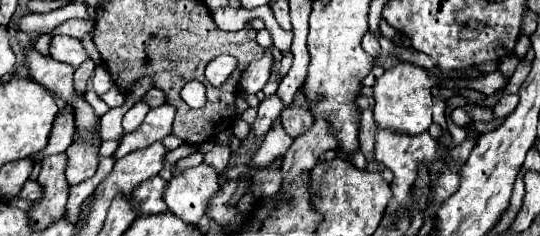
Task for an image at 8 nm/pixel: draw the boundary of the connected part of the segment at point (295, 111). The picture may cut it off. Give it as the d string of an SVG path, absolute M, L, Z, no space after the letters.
M297 104L287 106L285 112L281 114L281 120L283 120L283 128L291 138L297 138L299 134L307 132L313 124L313 116L311 112L307 112L307 106L297 106Z

